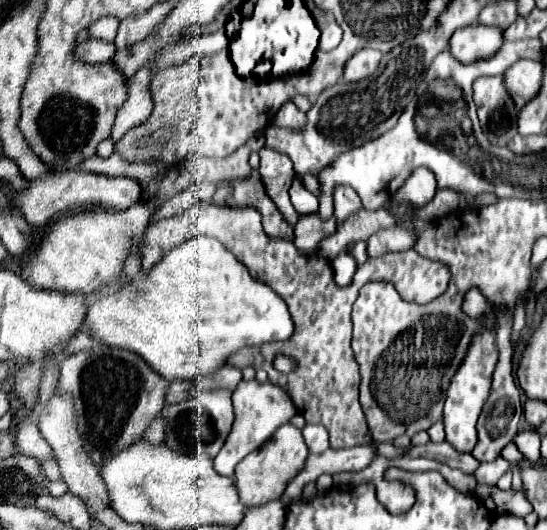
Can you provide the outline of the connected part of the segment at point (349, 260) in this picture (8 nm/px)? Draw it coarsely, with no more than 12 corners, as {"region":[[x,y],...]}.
{"region":[[344,250],[332,262],[334,280],[340,288],[352,282],[356,262]]}

